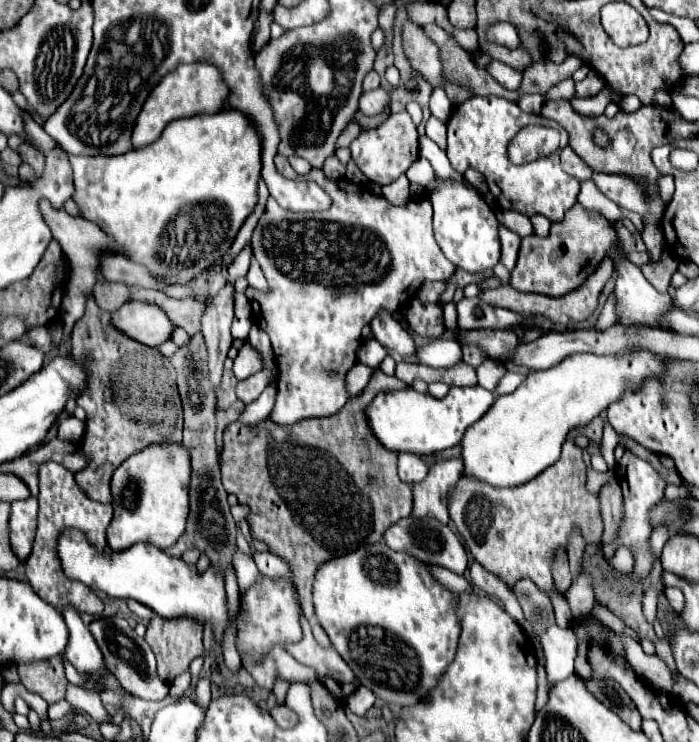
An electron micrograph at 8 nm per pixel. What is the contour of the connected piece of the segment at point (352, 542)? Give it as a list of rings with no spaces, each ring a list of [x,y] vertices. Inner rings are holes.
[[[377,369],[361,395],[351,397],[351,401],[347,401],[347,405],[337,415],[319,419],[317,425],[309,425],[309,419],[303,419],[297,425],[275,425],[269,419],[261,421],[259,425],[243,425],[241,421],[235,421],[227,425],[223,433],[223,487],[227,493],[235,493],[241,505],[249,507],[247,523],[251,537],[267,543],[269,551],[283,557],[283,561],[291,565],[303,615],[309,619],[317,641],[329,641],[329,637],[319,631],[317,617],[313,611],[311,589],[317,569],[333,557],[345,555],[363,545],[379,543],[389,525],[411,515],[413,487],[403,483],[397,475],[397,453],[383,449],[383,445],[375,441],[375,435],[371,433],[365,419],[365,407],[379,391],[393,391],[405,387],[409,385]]]

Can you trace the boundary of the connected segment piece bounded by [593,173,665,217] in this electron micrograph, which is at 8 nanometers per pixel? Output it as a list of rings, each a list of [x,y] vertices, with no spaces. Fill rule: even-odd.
[[[593,173],[593,183],[607,199],[615,201],[623,209],[635,213],[655,213],[659,217],[665,211],[665,203],[661,199],[649,203],[647,197],[643,197],[643,185],[635,185],[635,181],[627,181],[627,177],[607,177],[605,173]]]

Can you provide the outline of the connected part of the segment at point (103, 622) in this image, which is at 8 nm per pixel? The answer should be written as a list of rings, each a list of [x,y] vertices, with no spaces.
[[[99,617],[89,625],[93,637],[97,639],[97,643],[101,645],[99,649],[103,651],[103,657],[107,661],[107,667],[111,669],[111,673],[117,677],[117,681],[121,683],[121,687],[143,701],[159,701],[169,693],[169,685],[165,681],[159,679],[157,669],[155,669],[155,655],[151,651],[151,647],[147,645],[145,639],[141,639],[131,627],[129,623],[119,617]]]

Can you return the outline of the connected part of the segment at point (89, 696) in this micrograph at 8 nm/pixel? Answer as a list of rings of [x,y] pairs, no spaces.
[[[68,684],[65,701],[67,701],[73,709],[91,715],[97,723],[103,723],[103,721],[109,719],[107,711],[105,711],[103,705],[101,705],[101,699],[99,699],[95,693],[87,693],[87,691],[83,691],[83,689],[77,687],[77,685]]]

